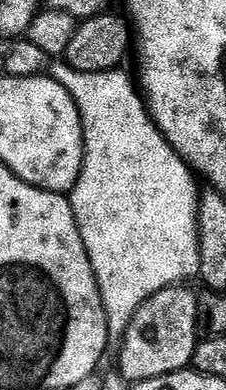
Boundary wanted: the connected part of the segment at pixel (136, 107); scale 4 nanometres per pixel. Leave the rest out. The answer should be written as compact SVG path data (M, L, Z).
M56 58L51 61L50 64L50 75L53 80L56 80L60 85L62 85L66 91L70 94L70 98L74 98L74 102L78 106L78 114L80 115L80 121L82 122L82 130L84 131L84 165L80 171L80 177L76 185L72 187L70 193L70 199L72 202L72 209L74 210L74 218L78 222L78 230L82 234L82 242L86 246L86 254L90 258L92 263L92 269L96 275L96 280L100 284L100 293L102 294L102 302L104 303L104 309L108 315L108 334L112 338L123 337L124 331L128 329L128 323L132 320L132 315L140 309L142 304L145 304L154 294L161 292L163 288L170 288L173 286L183 285L185 282L192 282L188 280L196 280L200 274L200 197L201 193L196 192L196 183L198 183L197 177L194 175L193 169L189 168L187 164L184 163L184 159L179 156L174 149L168 144L168 140L164 137L158 129L156 129L156 124L152 121L152 117L149 116L145 101L142 99L141 93L138 91L137 85L134 83L130 77L124 73L124 70L113 70L111 72L95 72L94 74L86 74L82 70L74 70L68 64L64 63L63 59Z

